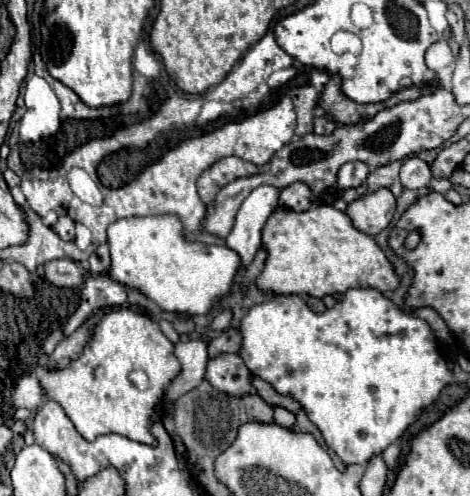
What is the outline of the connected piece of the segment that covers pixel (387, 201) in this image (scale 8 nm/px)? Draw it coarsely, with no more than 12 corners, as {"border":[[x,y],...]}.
{"border":[[388,188],[346,206],[354,228],[370,236],[390,224],[396,198]]}

